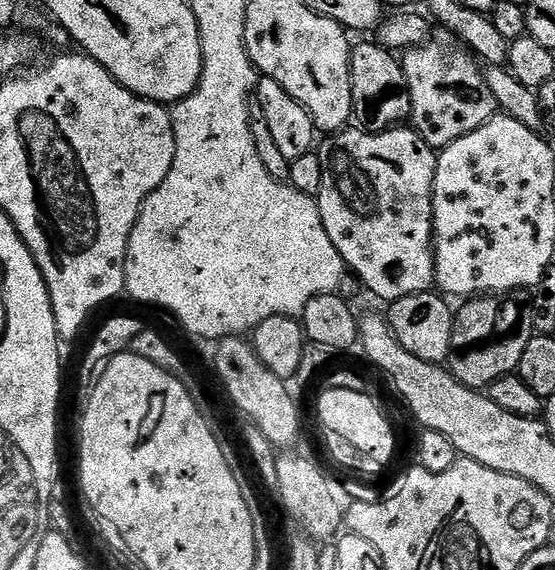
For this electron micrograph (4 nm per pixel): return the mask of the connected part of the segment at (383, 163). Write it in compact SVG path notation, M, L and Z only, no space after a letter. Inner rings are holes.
M402 125L387 131L381 131L378 135L370 135L360 129L346 129L328 136L329 139L316 152L319 161L323 161L323 185L321 192L316 195L319 213L323 217L323 229L327 229L327 237L331 237L335 249L343 257L346 268L353 271L361 278L361 283L373 295L378 295L384 301L402 299L415 293L423 293L434 286L433 273L433 182L435 181L435 169L437 168L438 152L423 141L416 130Z

